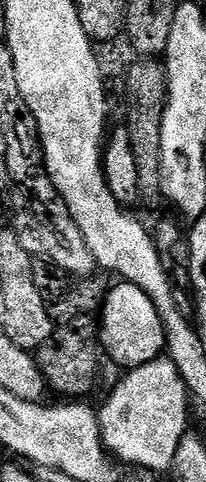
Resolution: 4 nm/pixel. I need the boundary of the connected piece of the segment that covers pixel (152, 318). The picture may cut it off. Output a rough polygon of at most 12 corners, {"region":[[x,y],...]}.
{"region":[[117,282],[100,310],[103,354],[132,370],[159,358],[165,331],[144,290]]}

